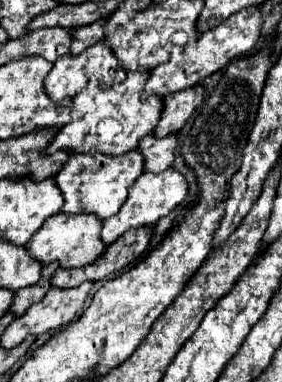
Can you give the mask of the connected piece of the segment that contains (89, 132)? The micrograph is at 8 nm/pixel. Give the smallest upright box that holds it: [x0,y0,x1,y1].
[46,72,162,156]

